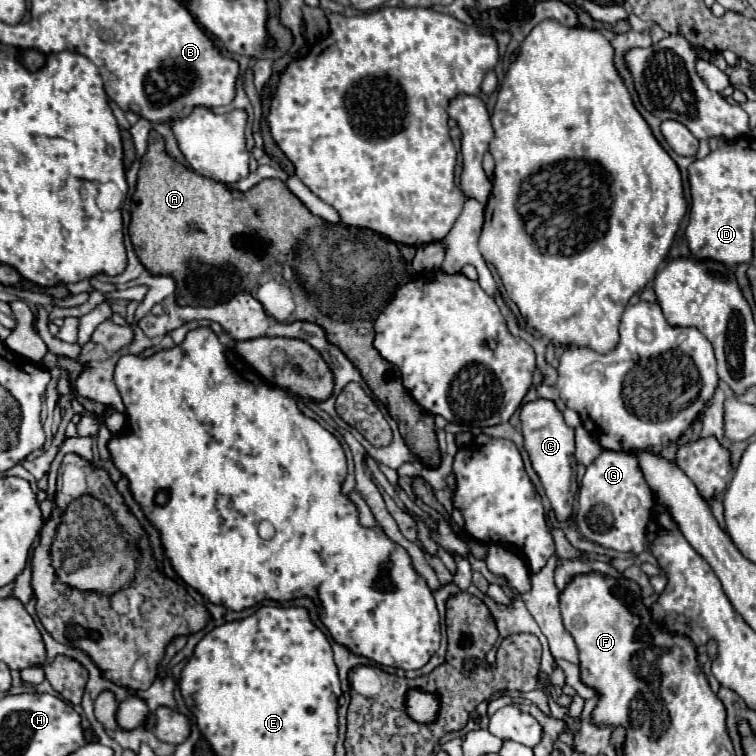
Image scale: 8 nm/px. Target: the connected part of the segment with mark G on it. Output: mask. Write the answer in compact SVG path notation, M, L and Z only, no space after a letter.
M602 450L602 454L586 468L580 484L580 500L576 524L586 540L618 552L640 554L646 550L644 536L654 508L654 496L642 478L638 460L628 452Z

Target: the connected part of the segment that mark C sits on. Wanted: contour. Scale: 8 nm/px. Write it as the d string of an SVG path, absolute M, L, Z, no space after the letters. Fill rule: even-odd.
M548 398L526 402L520 408L520 424L522 424L522 434L524 434L524 448L530 456L532 468L536 470L536 474L542 480L542 486L546 488L546 496L552 504L552 510L556 512L558 520L568 520L572 515L572 506L574 506L579 488L574 466L572 466L574 428L566 426L562 412Z

